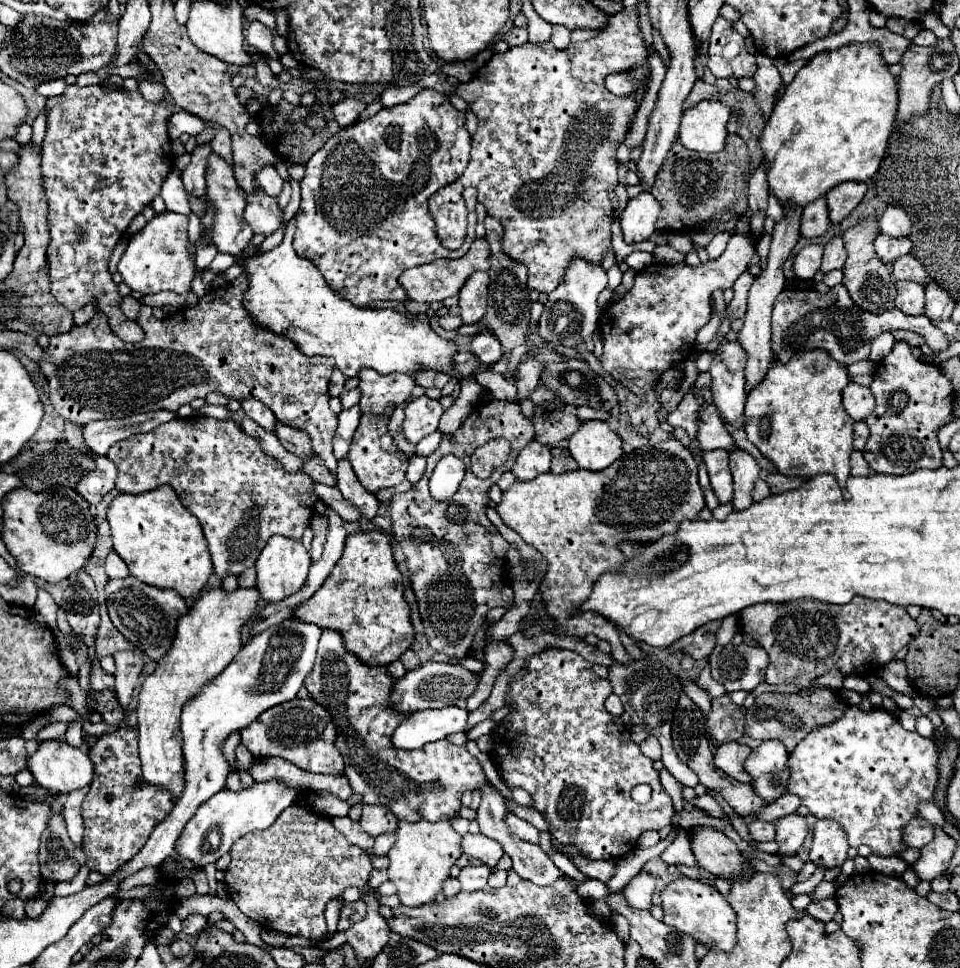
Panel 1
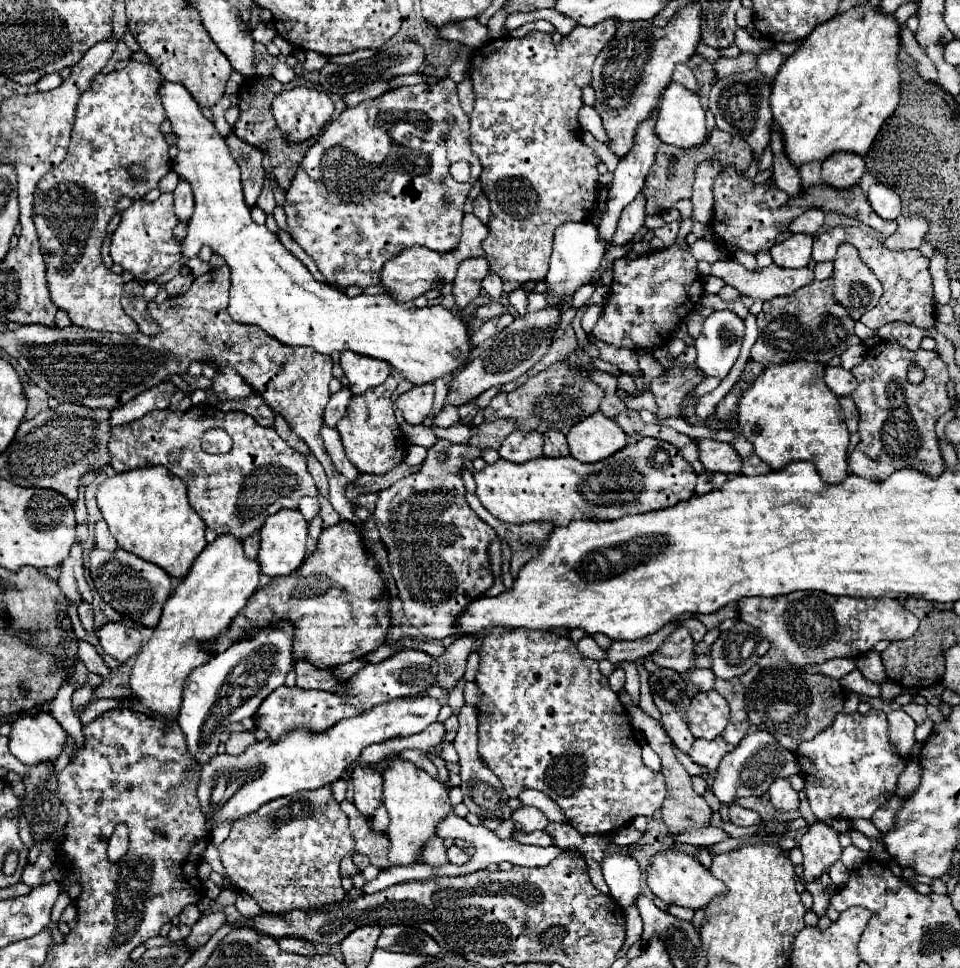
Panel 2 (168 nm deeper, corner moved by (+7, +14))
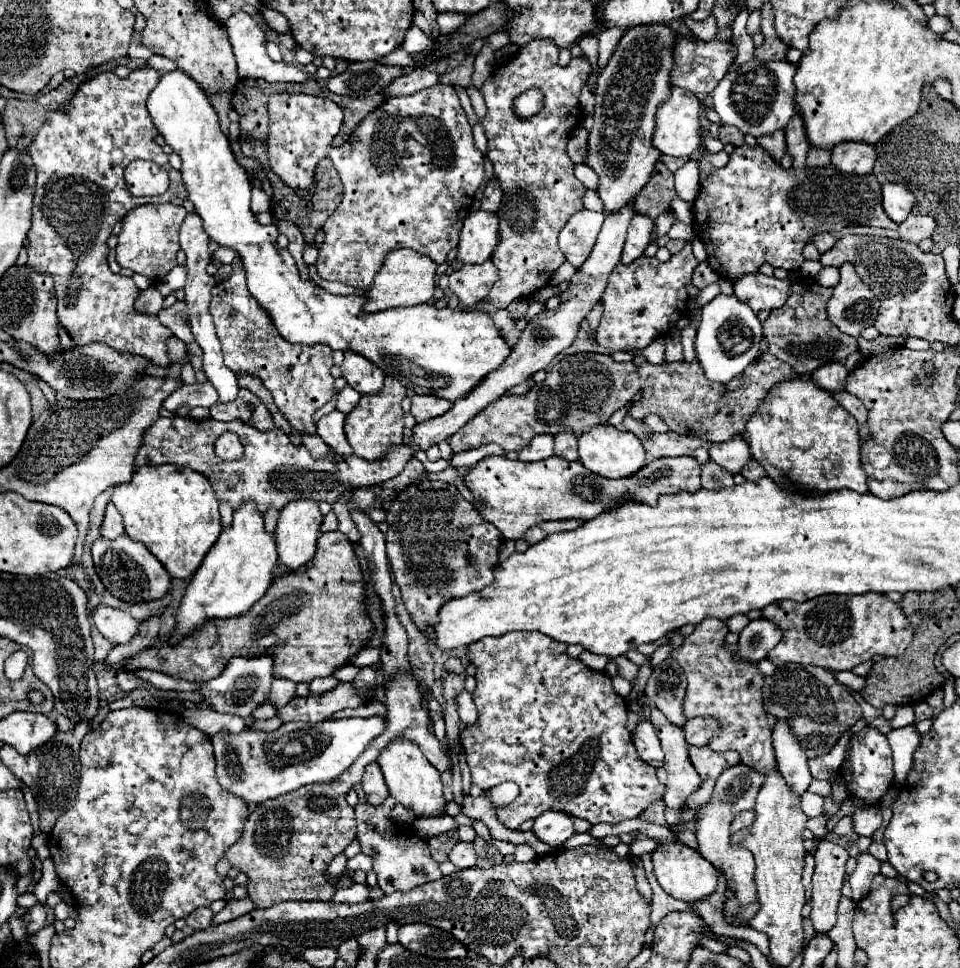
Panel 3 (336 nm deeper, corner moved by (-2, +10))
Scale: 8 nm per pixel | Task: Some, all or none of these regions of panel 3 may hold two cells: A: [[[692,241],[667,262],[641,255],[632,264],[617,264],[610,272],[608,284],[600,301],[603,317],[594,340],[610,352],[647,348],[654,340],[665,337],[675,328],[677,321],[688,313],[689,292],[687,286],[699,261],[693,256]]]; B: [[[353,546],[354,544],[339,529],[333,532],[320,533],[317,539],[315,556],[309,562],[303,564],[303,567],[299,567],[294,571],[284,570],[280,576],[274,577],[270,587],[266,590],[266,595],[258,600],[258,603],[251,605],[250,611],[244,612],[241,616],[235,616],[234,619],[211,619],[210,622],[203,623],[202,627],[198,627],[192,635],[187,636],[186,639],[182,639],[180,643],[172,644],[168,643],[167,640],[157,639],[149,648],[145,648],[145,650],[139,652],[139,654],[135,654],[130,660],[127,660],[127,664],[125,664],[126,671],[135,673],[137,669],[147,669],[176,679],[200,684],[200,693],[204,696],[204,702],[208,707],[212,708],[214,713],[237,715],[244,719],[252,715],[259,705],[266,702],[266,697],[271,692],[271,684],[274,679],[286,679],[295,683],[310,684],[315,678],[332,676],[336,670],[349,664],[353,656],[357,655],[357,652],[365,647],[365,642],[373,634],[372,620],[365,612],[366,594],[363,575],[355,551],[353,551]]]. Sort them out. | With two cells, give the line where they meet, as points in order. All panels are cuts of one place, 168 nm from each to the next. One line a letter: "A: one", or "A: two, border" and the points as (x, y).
A: one
B: two, border (274, 678), (273, 658), (268, 653), (257, 656), (233, 656), (218, 675), (200, 685)

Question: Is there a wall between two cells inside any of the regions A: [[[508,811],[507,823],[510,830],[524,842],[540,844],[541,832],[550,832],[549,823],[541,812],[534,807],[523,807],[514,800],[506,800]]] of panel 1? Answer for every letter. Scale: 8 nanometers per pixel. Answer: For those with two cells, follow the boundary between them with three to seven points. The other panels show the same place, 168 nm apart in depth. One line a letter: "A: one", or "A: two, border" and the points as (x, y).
A: two, border (510, 813), (514, 813), (540, 830)

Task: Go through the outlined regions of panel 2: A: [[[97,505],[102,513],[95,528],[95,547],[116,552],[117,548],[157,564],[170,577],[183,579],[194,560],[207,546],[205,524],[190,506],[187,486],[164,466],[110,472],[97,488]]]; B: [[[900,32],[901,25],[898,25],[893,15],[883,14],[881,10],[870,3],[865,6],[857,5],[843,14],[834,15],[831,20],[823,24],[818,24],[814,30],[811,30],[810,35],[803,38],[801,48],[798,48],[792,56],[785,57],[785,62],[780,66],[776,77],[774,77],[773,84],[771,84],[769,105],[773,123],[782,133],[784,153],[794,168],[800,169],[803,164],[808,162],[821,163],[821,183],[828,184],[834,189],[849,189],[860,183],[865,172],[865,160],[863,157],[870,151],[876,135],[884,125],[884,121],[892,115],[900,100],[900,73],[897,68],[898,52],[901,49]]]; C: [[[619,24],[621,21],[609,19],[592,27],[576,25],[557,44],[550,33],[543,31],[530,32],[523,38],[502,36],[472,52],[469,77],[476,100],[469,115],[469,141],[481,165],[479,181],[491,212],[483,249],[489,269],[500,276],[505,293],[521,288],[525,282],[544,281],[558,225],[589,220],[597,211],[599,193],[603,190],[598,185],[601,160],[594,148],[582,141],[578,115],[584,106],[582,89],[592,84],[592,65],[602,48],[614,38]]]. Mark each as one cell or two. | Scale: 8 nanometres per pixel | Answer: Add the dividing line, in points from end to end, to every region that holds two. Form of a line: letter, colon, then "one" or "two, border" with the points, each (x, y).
A: two, border (102, 519), (105, 521), (118, 547)
B: two, border (862, 157), (857, 153), (849, 151), (837, 151), (829, 155), (821, 163)
C: one

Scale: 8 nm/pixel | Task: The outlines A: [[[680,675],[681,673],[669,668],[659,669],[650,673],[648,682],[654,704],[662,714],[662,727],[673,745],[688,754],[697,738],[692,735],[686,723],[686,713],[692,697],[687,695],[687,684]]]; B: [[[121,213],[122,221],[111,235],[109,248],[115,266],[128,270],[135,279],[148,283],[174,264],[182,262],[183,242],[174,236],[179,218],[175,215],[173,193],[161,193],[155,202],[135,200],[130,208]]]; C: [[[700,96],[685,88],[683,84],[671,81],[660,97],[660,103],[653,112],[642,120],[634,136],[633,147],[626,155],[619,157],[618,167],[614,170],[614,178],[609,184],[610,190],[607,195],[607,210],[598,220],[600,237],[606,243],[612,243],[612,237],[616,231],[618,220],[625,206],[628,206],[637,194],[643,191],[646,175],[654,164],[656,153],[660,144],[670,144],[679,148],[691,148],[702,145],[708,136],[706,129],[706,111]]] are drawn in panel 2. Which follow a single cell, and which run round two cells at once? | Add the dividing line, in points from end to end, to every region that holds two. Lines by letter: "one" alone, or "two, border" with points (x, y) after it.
A: one
B: one
C: two, border (658, 106), (654, 131), (663, 142)

